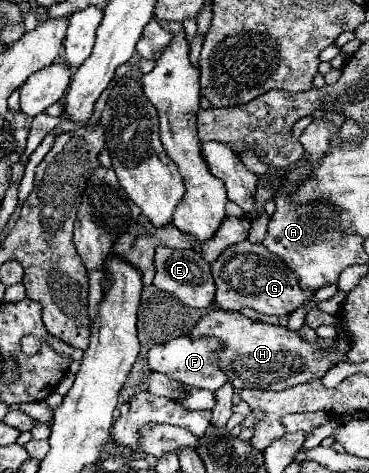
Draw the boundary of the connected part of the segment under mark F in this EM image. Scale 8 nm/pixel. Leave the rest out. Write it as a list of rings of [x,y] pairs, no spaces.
[[[179,336],[175,340],[165,342],[165,344],[155,344],[147,352],[147,366],[149,366],[149,370],[163,372],[163,374],[187,384],[187,386],[216,391],[227,382],[225,374],[215,364],[215,352],[219,348],[221,348],[219,340],[211,340],[211,338],[191,340],[189,336]]]

